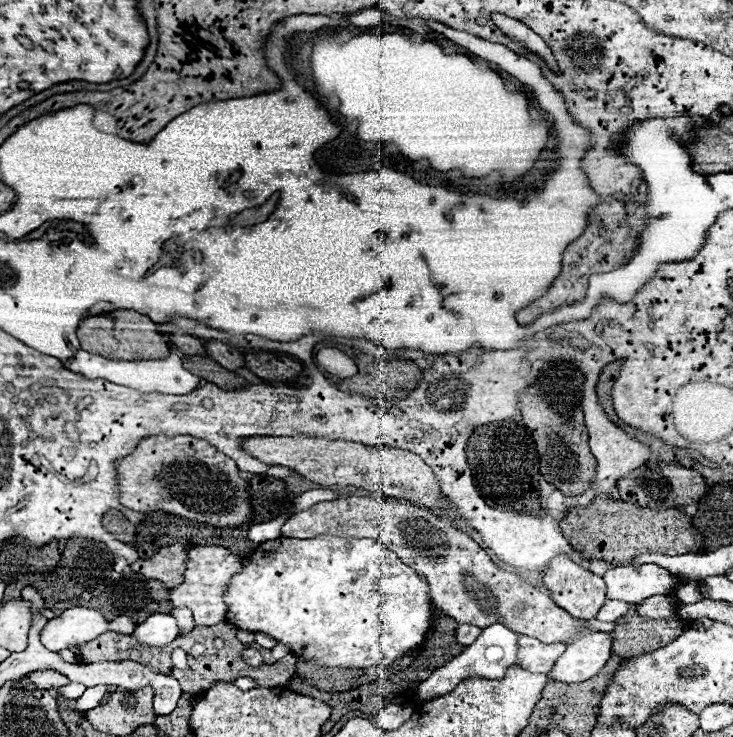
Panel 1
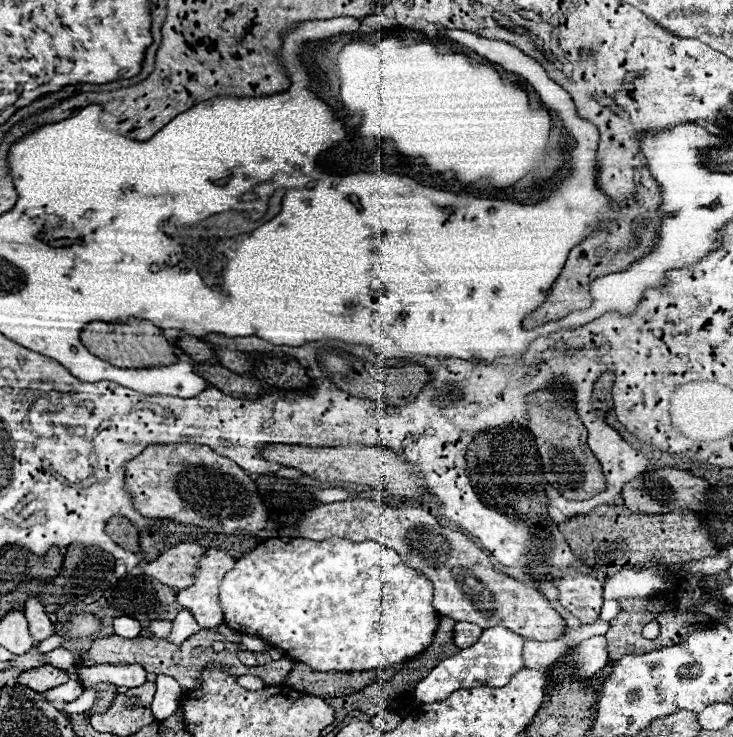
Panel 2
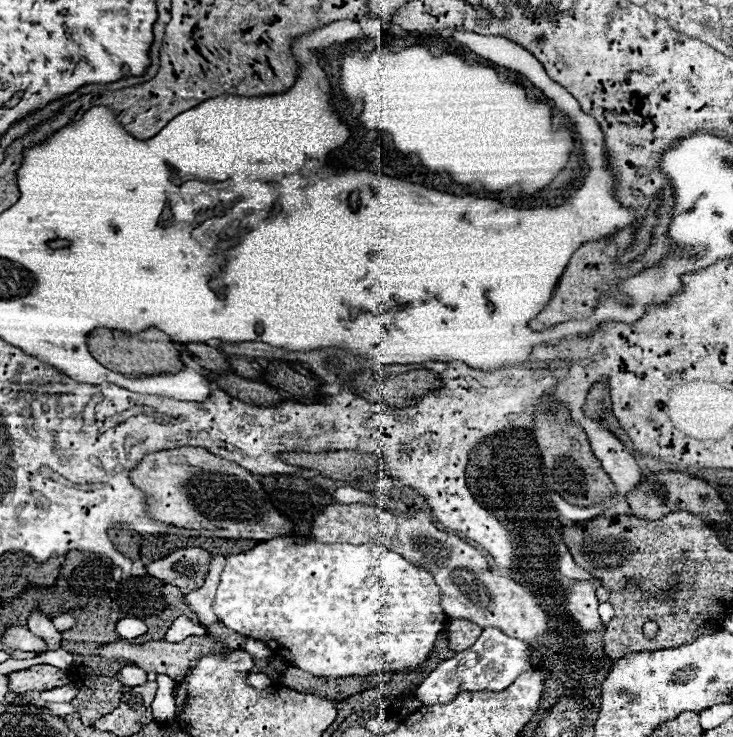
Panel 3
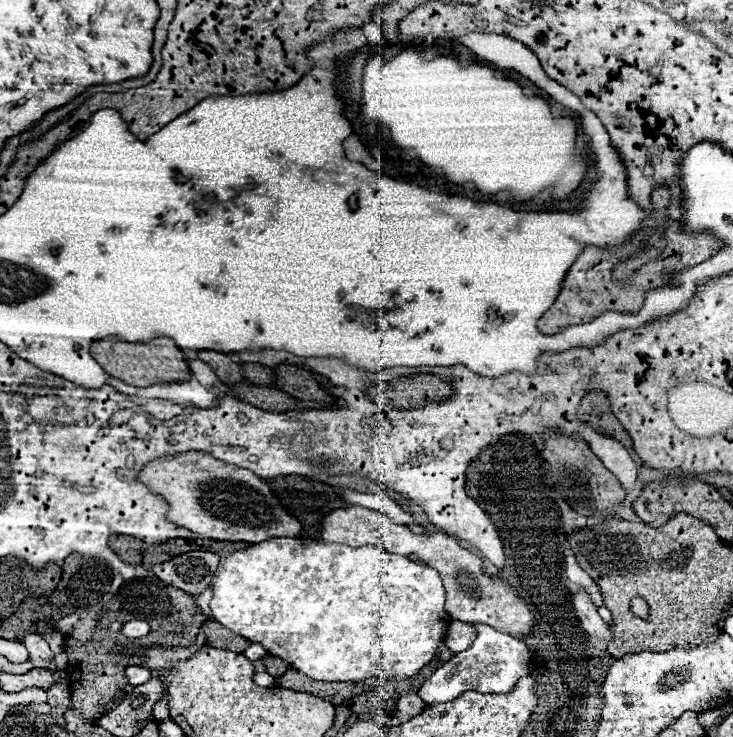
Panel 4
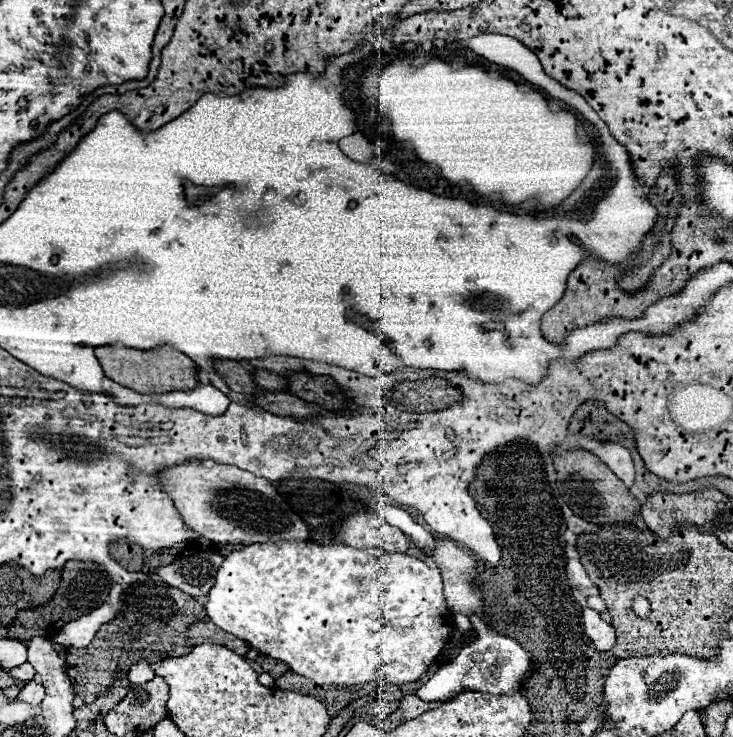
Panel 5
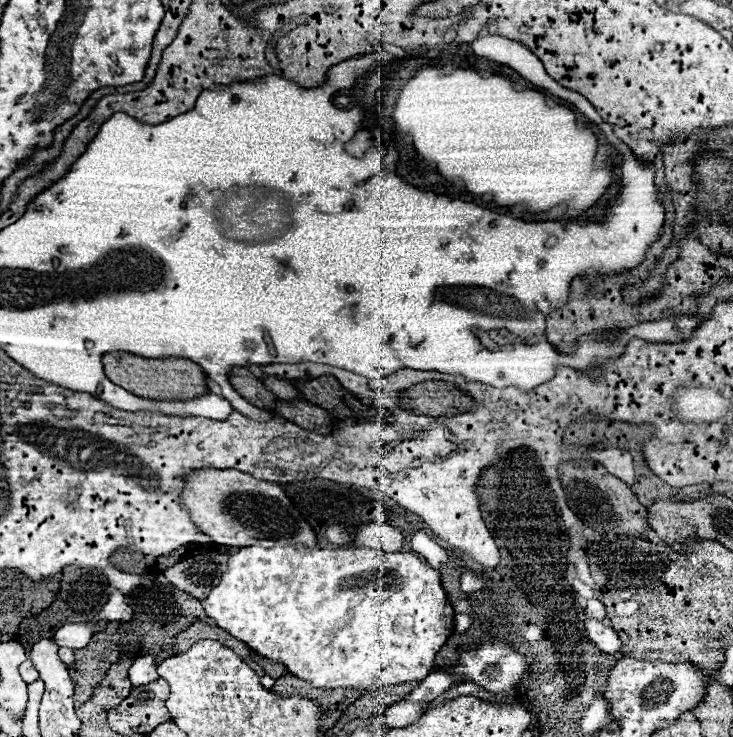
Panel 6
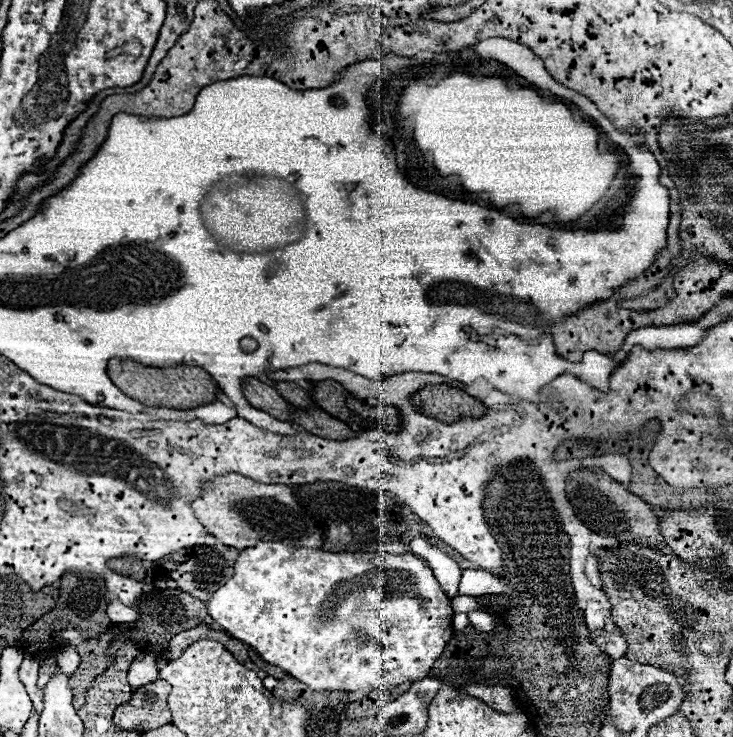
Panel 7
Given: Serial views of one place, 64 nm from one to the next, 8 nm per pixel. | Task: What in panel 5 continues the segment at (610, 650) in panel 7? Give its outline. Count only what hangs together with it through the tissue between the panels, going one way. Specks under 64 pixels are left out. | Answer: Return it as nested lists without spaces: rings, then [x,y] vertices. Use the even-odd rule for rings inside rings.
[[[582,608],[586,636],[594,642],[594,646],[602,652],[608,652],[616,644],[614,628],[602,620],[602,616],[590,608]]]

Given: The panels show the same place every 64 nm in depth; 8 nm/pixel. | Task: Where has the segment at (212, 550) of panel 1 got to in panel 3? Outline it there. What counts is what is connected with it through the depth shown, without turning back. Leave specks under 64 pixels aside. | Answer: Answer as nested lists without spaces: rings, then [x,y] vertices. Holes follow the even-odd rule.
[[[214,556],[212,564],[210,564],[210,572],[208,572],[202,588],[186,594],[186,600],[190,602],[192,610],[198,614],[202,626],[218,622],[218,618],[212,610],[212,602],[214,602],[214,594],[216,594],[216,588],[218,588],[218,578],[220,578],[220,572],[222,572],[224,564],[226,564],[224,556]]]

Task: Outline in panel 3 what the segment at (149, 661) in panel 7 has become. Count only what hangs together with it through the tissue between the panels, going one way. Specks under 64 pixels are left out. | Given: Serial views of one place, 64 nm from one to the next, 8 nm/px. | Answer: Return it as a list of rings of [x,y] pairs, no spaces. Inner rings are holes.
[[[130,664],[118,672],[118,680],[126,686],[142,686],[146,682],[146,672],[142,668]]]

